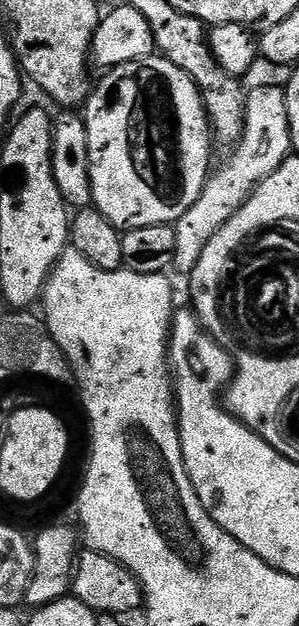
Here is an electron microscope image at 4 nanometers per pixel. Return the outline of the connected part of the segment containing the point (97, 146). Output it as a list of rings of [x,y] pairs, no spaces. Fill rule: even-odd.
[[[160,55],[117,65],[104,76],[98,85],[96,82],[83,106],[91,159],[93,205],[97,212],[122,231],[152,225],[172,226],[184,215],[187,207],[199,199],[205,182],[211,176],[211,126],[201,93],[188,73]]]

